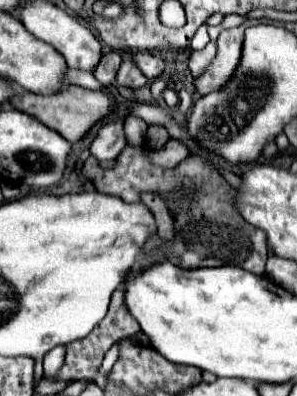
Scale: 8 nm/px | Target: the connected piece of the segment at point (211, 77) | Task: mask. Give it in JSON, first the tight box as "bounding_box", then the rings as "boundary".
{"bounding_box":[194,18,268,94],"boundary":[[[260,18],[260,20],[246,20],[244,24],[236,26],[236,28],[230,28],[230,30],[222,30],[220,36],[218,36],[218,54],[216,58],[212,60],[212,64],[208,66],[208,70],[194,80],[194,86],[200,94],[210,94],[214,90],[220,90],[224,88],[230,78],[234,76],[238,64],[240,64],[240,58],[242,58],[242,44],[244,44],[244,30],[250,26],[250,24],[266,24],[268,20],[266,18]]]}

